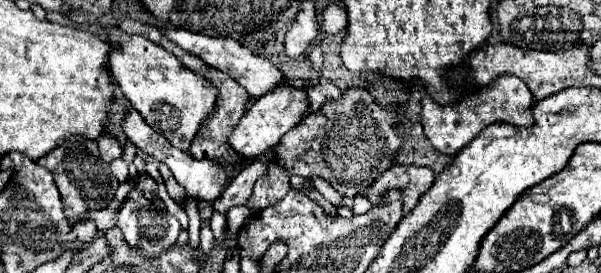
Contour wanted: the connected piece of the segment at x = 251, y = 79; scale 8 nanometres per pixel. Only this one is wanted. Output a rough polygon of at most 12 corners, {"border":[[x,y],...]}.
{"border":[[182,28],[162,34],[210,68],[240,82],[248,96],[270,92],[284,74],[234,38]]}

